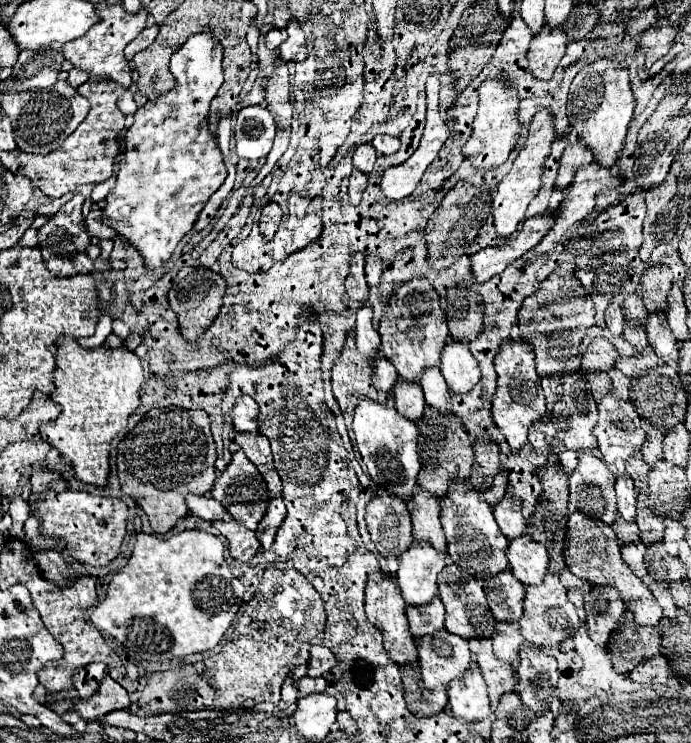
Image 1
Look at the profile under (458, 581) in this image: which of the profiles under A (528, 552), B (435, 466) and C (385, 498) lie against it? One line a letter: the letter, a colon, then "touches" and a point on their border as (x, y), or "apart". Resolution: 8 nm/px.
A: apart
B: apart
C: apart

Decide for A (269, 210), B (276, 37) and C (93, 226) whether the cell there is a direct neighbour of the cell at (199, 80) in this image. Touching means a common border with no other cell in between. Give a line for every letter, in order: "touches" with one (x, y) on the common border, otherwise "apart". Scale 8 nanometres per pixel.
A: apart
B: apart
C: touches (107, 225)

